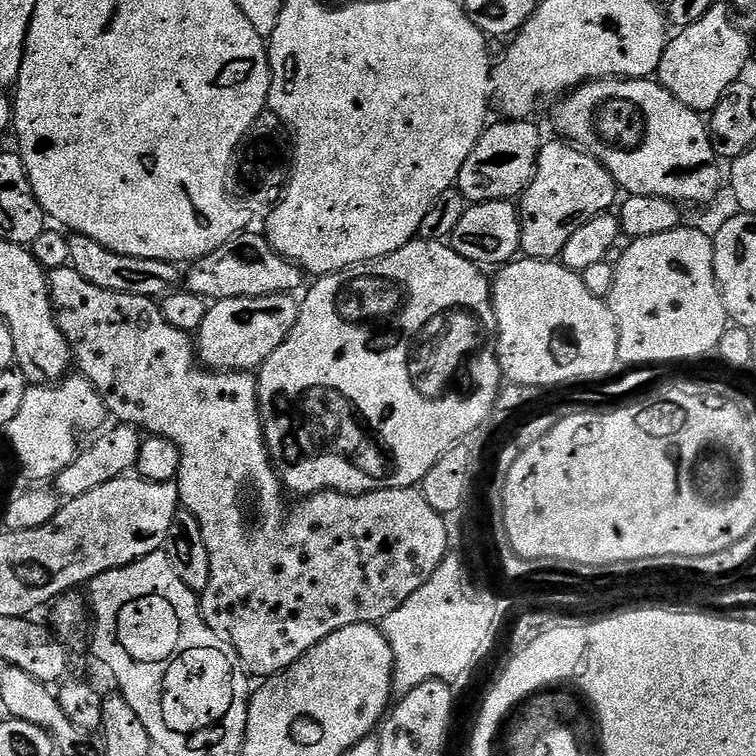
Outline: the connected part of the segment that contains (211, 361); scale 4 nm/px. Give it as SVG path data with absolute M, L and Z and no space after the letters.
M286 292L270 294L269 296L217 300L209 307L206 318L202 318L200 331L194 336L199 359L214 370L238 372L259 369L260 365L264 363L264 359L270 354L274 354L274 350L278 350L278 346L282 346L282 342L291 334L299 313L300 305L297 297Z

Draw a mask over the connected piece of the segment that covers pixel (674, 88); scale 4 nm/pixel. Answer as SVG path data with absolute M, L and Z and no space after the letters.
M717 2L694 26L679 29L669 39L658 69L659 83L678 102L701 114L711 113L722 94L730 90L735 80L745 75L744 67L752 56L752 40L732 21L724 2Z

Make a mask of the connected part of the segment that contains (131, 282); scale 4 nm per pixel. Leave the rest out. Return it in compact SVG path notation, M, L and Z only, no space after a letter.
M79 234L69 235L68 242L70 267L78 270L84 278L96 286L102 286L108 290L118 290L122 294L138 294L139 296L160 298L173 291L181 283L181 269L165 260L118 254L114 250L94 242L94 238Z

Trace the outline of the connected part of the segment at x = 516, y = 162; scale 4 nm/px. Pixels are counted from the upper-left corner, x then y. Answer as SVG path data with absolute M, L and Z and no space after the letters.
M501 119L501 124L489 123L478 138L478 146L470 150L466 166L462 166L455 187L459 188L465 201L472 204L494 202L495 200L515 201L532 181L536 170L542 137L540 128L531 119Z

